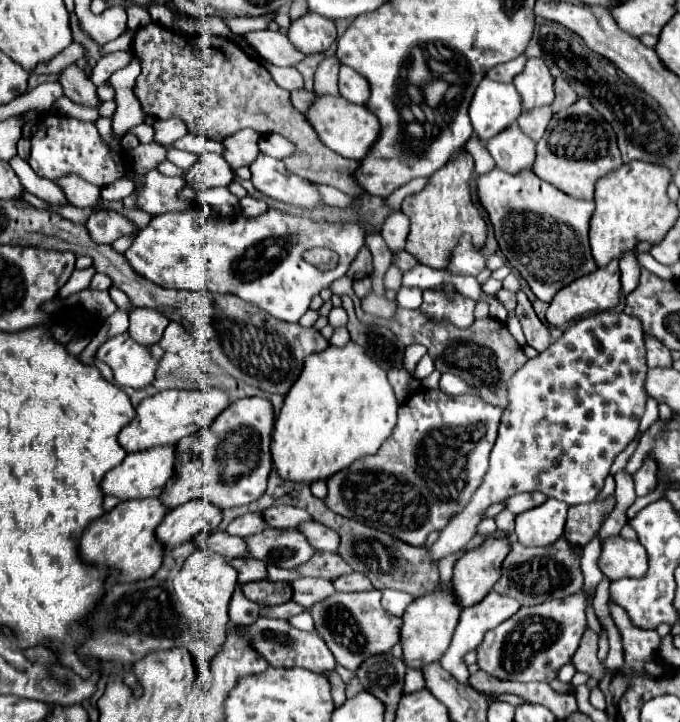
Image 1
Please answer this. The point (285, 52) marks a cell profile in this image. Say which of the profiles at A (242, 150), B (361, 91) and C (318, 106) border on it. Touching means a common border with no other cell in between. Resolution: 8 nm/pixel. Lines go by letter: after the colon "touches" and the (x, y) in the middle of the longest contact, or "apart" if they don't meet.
A: apart
B: apart
C: apart

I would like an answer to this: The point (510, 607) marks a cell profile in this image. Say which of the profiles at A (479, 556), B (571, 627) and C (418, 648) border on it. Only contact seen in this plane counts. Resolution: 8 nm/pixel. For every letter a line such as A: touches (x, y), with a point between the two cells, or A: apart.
A: touches (479, 601)
B: touches (496, 626)
C: touches (452, 636)

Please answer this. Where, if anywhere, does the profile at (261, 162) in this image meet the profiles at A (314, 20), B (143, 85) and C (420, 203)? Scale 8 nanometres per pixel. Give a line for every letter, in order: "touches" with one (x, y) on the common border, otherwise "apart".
A: apart
B: touches (295, 173)
C: apart

